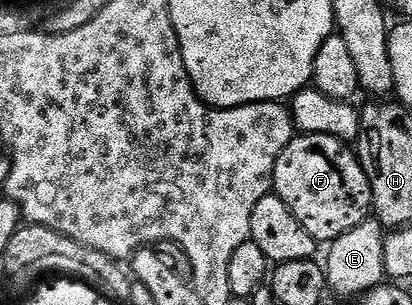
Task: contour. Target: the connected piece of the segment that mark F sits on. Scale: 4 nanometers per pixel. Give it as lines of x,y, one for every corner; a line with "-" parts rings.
329,133
296,134
281,150
273,170
273,192
293,210
293,218
313,234
317,242
341,238
372,215
369,178
356,149

